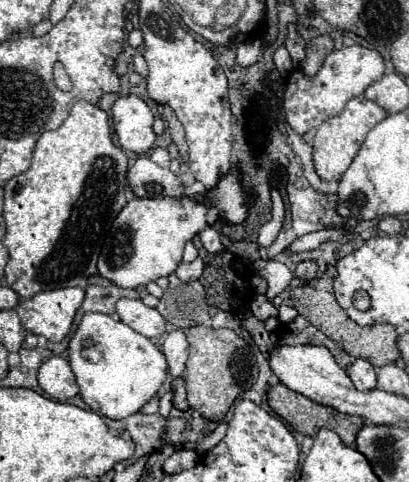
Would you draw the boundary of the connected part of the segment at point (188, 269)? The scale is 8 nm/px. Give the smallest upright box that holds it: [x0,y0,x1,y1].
[175,258,203,282]

